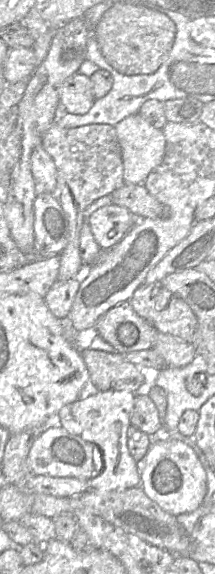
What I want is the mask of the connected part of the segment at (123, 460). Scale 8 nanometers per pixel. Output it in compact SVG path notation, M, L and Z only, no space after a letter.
M91 389L75 402L62 407L52 417L53 425L59 424L69 433L80 436L101 450L102 470L96 477L88 480L87 491L110 492L140 485L139 463L134 460L127 445L135 397L136 393L126 390L99 391Z

